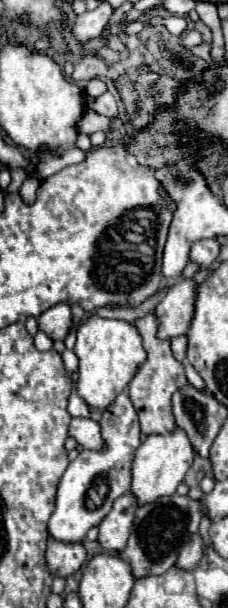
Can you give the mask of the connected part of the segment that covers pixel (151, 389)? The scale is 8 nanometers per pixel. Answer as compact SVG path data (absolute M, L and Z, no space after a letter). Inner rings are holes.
M154 313L134 321L136 329L140 331L140 337L142 337L142 345L148 353L146 361L140 365L138 373L134 375L134 379L130 381L128 385L128 395L134 403L134 409L138 413L138 419L140 419L140 427L142 427L142 433L144 435L152 435L152 433L172 433L174 427L174 417L172 417L172 395L176 389L188 385L188 379L184 375L184 367L182 363L178 363L174 357L172 357L172 351L170 351L170 343L168 341L160 341L156 337L156 317Z

